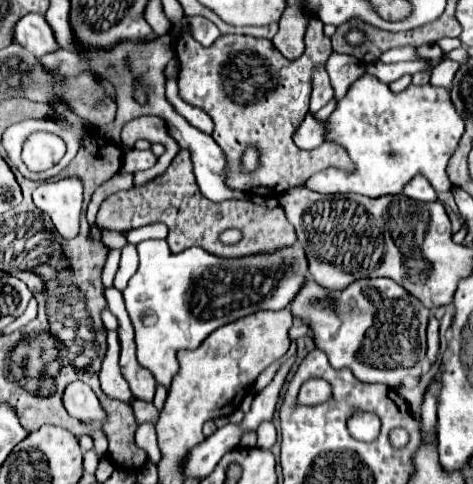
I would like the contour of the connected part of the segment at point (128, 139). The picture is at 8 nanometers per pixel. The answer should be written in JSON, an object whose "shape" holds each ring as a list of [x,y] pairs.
{"shape":[[[138,117],[122,127],[122,145],[132,149],[138,139],[148,139],[150,143],[162,143],[166,145],[167,168],[180,151],[179,145],[168,135],[166,125],[160,117]]]}

